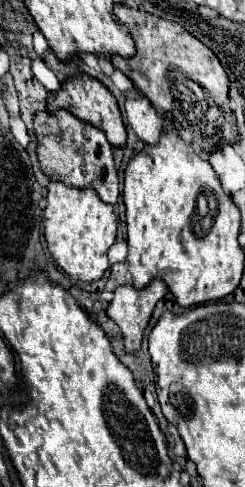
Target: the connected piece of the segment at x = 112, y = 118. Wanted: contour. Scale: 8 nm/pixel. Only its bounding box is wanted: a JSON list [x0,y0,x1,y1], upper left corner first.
[48,76,126,148]

